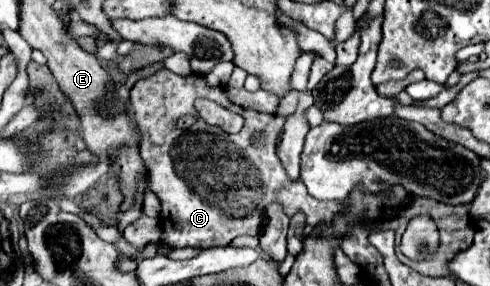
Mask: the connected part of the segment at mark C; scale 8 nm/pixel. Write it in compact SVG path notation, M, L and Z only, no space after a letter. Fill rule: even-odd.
M164 68L164 70L156 72L154 76L136 82L136 86L130 92L130 104L134 108L136 122L142 132L140 158L144 158L144 164L148 166L148 184L160 200L160 226L162 226L160 240L170 248L212 248L212 246L226 246L236 236L242 236L242 234L256 236L262 228L264 210L270 204L280 204L284 214L288 214L288 216L294 216L298 210L302 210L306 214L306 222L310 226L330 224L334 220L334 216L340 214L340 210L348 208L348 204L350 204L348 200L320 202L306 192L306 186L302 182L288 180L286 170L282 168L282 164L276 156L276 142L278 142L278 136L284 126L282 116L240 108L228 100L224 88L208 88L206 80L196 74L178 76ZM196 98L208 98L208 100L240 114L246 120L244 128L238 134L226 134L220 128L206 124L202 118L196 116L196 110L194 110ZM182 116L194 116L196 122L190 128L178 128L176 122ZM258 132L264 134L264 146L252 144L252 138Z

